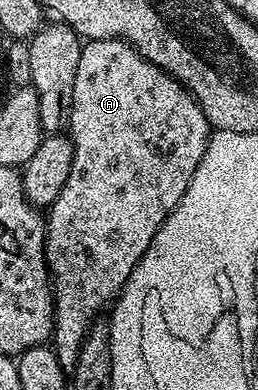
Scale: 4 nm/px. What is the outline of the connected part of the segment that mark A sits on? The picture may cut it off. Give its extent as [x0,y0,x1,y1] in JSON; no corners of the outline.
[45,38,213,372]

